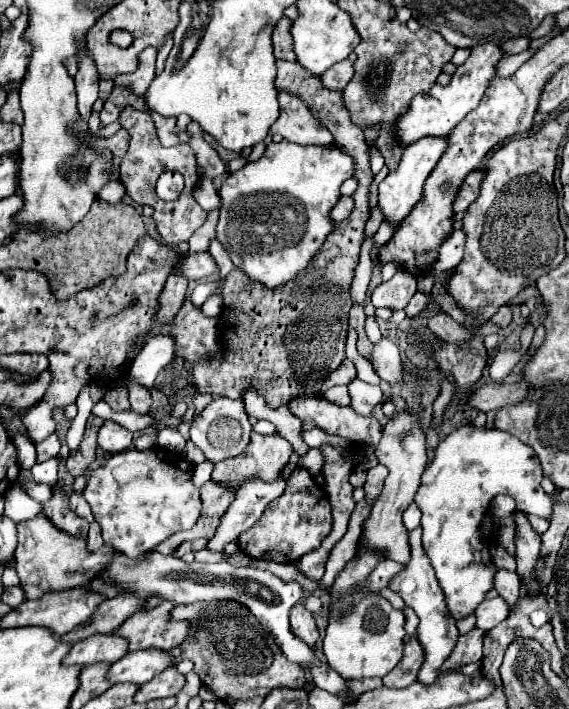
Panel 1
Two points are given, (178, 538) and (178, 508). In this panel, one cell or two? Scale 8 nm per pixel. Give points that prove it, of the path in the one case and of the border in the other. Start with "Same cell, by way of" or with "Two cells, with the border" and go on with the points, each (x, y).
Two cells, with the border (154, 550), (154, 548), (157, 548), (157, 545), (168, 540), (175, 533), (191, 530), (197, 524), (203, 512), (201, 492)

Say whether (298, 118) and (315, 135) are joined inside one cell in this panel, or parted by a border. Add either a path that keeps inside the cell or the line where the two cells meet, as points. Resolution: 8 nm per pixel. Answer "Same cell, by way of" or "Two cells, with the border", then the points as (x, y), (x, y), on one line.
Same cell, by way of (308, 125)

